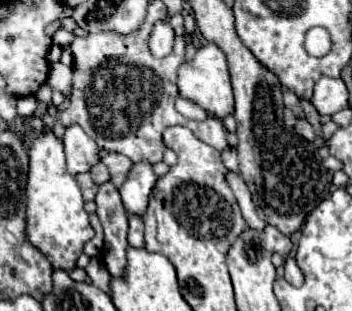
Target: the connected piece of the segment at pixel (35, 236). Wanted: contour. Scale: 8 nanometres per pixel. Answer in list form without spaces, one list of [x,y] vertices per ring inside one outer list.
[[[40,134],[30,146],[30,172],[26,186],[26,234],[28,240],[50,260],[58,270],[74,270],[78,256],[84,252],[84,244],[92,240],[94,230],[84,210],[84,198],[80,186],[72,174],[66,172],[62,142],[52,134]]]

